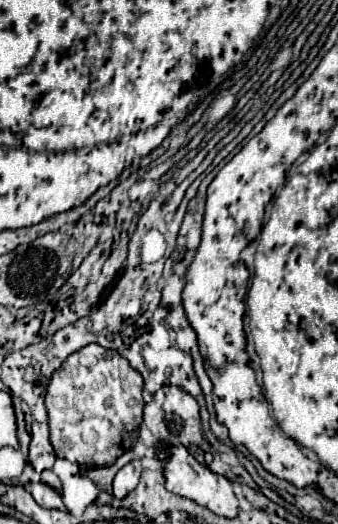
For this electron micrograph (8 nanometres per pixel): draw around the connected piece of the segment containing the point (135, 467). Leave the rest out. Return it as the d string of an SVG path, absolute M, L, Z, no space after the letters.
M139 459L121 467L113 479L113 497L115 499L127 497L127 493L131 493L131 489L135 489L135 485L139 483L139 475L141 475L141 461Z

